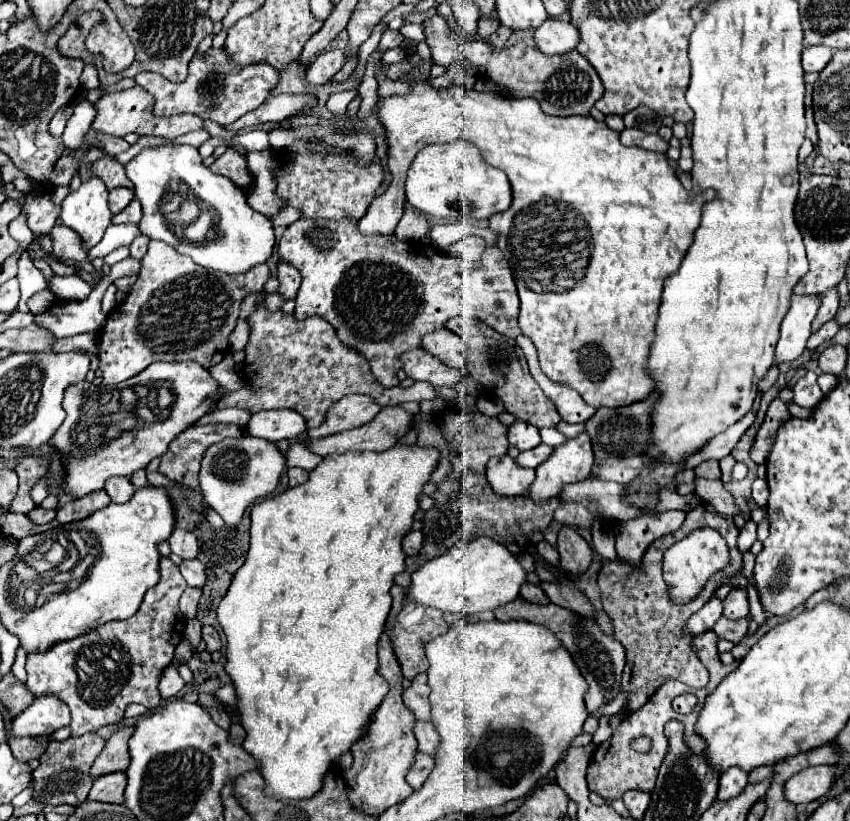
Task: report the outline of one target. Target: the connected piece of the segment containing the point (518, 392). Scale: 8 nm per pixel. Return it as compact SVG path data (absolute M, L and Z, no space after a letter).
M457 316L449 320L445 326L455 334L459 334L471 348L471 352L467 352L467 372L485 386L487 394L501 398L505 402L507 412L511 412L517 420L523 420L537 428L555 426L561 420L551 398L545 396L545 392L539 388L539 384L531 376L525 356L515 340L503 338L501 342L501 334L497 334L493 328L465 316Z

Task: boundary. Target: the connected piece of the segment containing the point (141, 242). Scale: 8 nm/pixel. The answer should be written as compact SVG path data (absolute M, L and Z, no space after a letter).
M141 236L141 238L137 238L133 244L131 244L131 258L135 258L135 260L141 260L143 256L145 256L145 252L147 252L147 244L149 244L149 238L147 236Z

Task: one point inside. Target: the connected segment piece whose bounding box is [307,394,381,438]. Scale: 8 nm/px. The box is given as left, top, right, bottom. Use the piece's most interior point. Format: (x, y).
(354, 411)

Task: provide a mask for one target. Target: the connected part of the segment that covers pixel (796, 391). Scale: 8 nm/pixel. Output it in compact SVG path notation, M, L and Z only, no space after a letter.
M811 370L801 380L797 380L797 384L791 390L793 390L793 402L809 410L823 398L823 392L817 384L817 374Z

